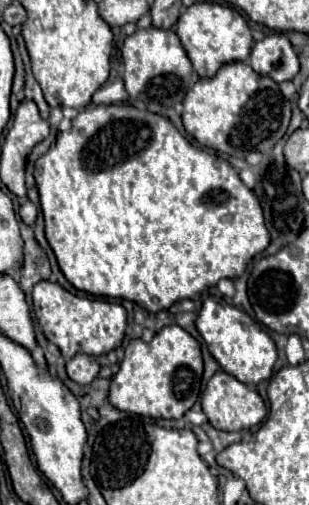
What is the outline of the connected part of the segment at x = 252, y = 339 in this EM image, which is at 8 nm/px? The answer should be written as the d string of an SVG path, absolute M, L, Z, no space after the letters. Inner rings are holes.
M207 298L197 316L197 330L203 336L209 352L215 356L219 366L235 376L243 384L259 384L261 380L271 378L273 366L277 362L277 346L271 336L243 310L237 310L233 304Z

